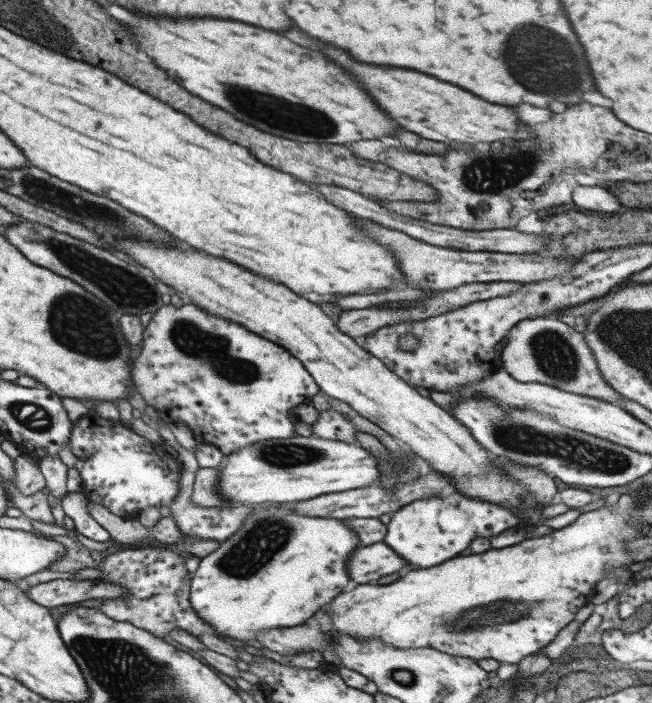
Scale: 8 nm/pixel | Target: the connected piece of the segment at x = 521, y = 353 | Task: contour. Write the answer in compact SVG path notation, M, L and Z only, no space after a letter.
M533 318L533 320L519 320L515 326L511 326L503 338L501 348L501 368L515 378L517 382L539 382L553 386L557 390L565 390L569 394L579 394L587 398L597 398L603 402L611 402L621 406L623 396L617 394L599 374L597 362L585 344L585 338L581 332L571 330L567 324L559 322L557 318Z

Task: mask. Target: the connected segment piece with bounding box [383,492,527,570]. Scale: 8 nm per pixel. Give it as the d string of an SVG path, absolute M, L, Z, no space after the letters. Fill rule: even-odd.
M453 492L443 498L425 498L411 502L397 510L391 516L391 522L387 524L387 534L383 538L383 544L391 548L405 564L417 564L423 568L439 566L445 560L457 558L473 538L495 538L497 534L511 532L511 530L523 530L527 524L521 522L521 518L515 514L515 510L469 498L461 492Z

